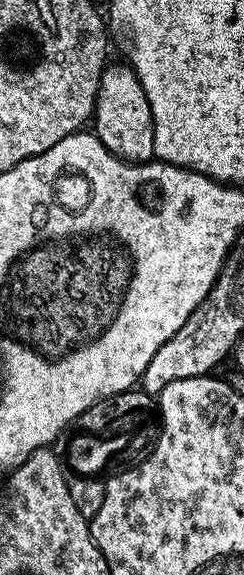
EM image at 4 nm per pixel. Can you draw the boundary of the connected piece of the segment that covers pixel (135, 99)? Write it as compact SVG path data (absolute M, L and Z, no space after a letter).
M109 63L102 69L94 105L93 132L121 161L141 164L154 158L154 120L146 92L130 64Z

